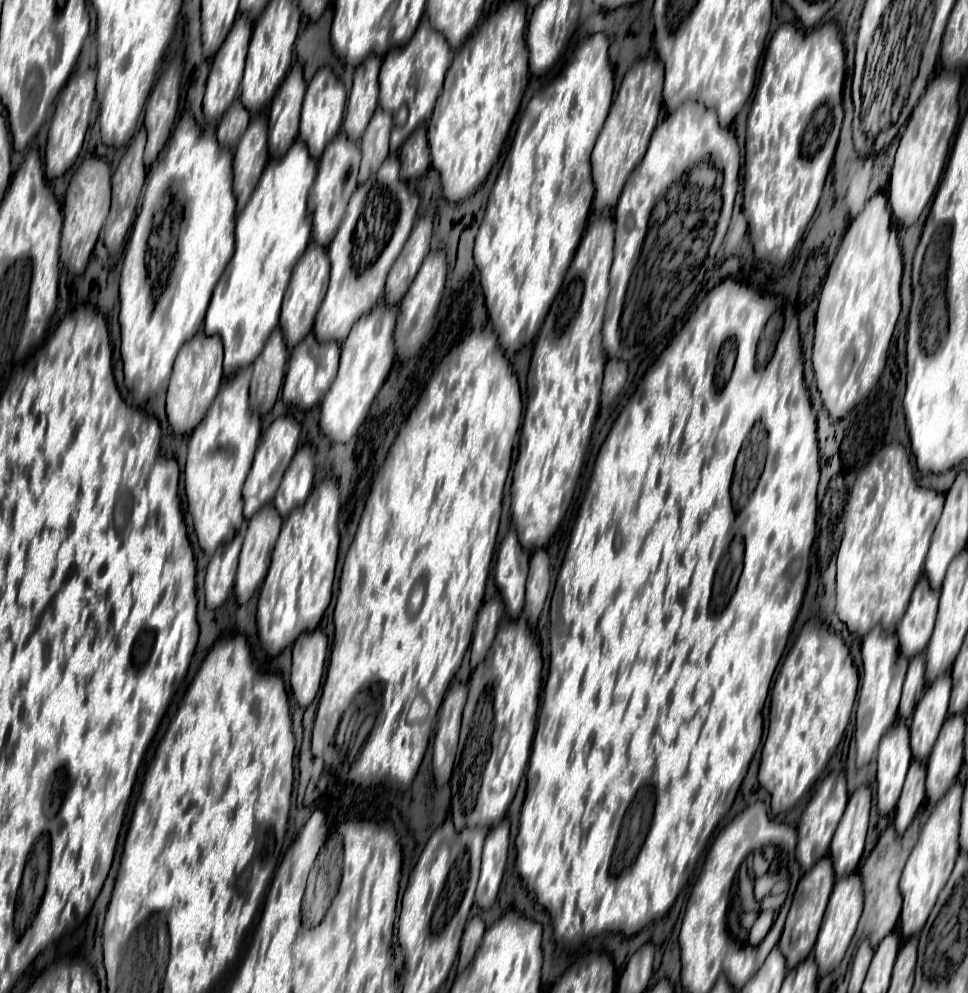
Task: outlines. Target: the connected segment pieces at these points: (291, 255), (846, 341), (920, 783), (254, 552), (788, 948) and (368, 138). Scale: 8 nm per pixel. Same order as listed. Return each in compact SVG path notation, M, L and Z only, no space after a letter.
M296 139L296 145L292 145L292 149L284 153L284 161L272 161L272 159L268 161L268 165L264 167L264 173L260 175L256 189L252 191L252 197L246 201L244 209L236 217L234 255L228 261L220 281L216 283L216 289L212 293L212 301L208 305L206 319L204 319L206 335L222 337L226 377L254 363L266 339L280 323L278 321L280 305L282 305L282 297L284 297L292 267L298 261L298 257L304 253L310 241L310 235L312 235L312 217L308 209L308 199L310 199L312 185L316 181L316 169L318 169L318 161L314 157L308 157L308 151L304 149L304 141Z
M880 191L872 195L866 201L864 209L850 221L818 295L812 365L820 397L832 419L848 415L850 409L870 393L870 389L878 383L882 375L882 369L886 365L888 345L900 315L900 279L902 279L902 253L898 245L898 229L894 229L886 193Z
M912 759L912 765L908 767L908 777L904 781L904 789L900 793L900 801L898 801L896 813L894 813L894 829L898 835L902 835L906 831L906 827L910 825L912 817L916 815L920 803L926 797L924 777L926 777L924 761Z
M272 503L264 505L248 521L236 577L236 595L240 603L246 603L252 597L252 593L262 585L280 527L282 517L276 513Z
M824 857L824 861L816 861L816 865L806 875L800 877L800 881L796 885L796 891L794 891L794 897L792 897L788 917L786 917L784 933L782 933L782 939L780 939L780 949L782 949L784 957L786 957L786 967L788 969L792 969L800 961L804 961L806 955L810 953L810 949L814 947L818 927L820 927L822 915L824 915L832 885L834 885L834 871L832 871L830 857Z
M376 107L364 137L360 139L362 145L362 165L360 165L360 181L364 181L370 173L374 173L384 157L388 155L388 139L390 139L392 115L384 113L384 109Z

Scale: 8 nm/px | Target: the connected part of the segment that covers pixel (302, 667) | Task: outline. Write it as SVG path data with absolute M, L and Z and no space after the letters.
M316 627L316 633L300 633L296 645L292 645L292 675L290 687L302 709L306 709L316 697L324 673L328 653L328 639Z

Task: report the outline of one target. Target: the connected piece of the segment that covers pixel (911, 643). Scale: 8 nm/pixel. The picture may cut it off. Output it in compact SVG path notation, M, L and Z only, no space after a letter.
M924 573L916 583L912 601L896 629L896 635L900 641L900 653L904 657L910 659L926 649L934 629L938 599L940 599L940 593L928 585L926 573Z

